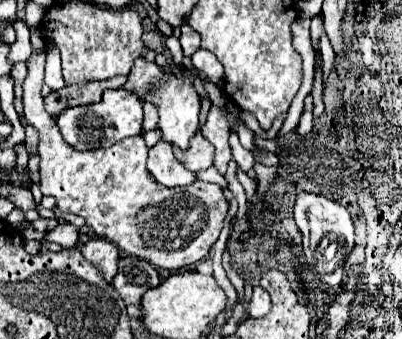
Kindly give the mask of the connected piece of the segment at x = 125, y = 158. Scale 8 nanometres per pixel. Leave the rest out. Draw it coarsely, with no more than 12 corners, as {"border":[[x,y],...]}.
{"border":[[45,52],[23,106],[41,192],[99,238],[163,270],[207,256],[227,214],[217,184],[165,188],[143,136],[65,146],[43,108]]}

